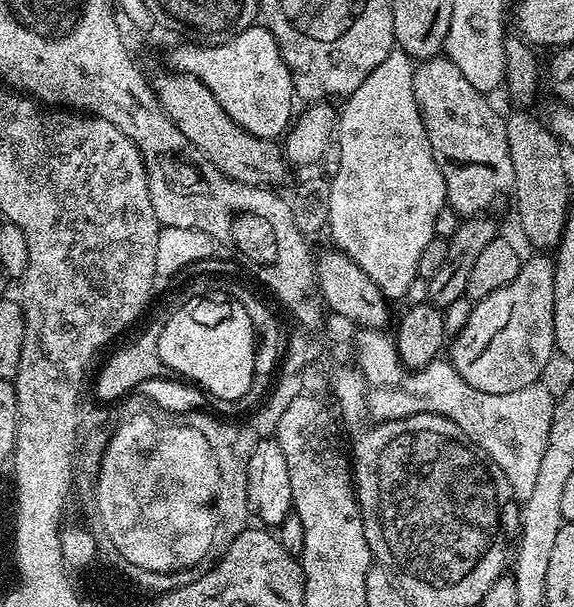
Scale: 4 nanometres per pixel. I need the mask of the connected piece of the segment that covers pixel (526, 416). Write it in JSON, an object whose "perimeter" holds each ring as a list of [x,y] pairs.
{"perimeter":[[[359,328],[352,340],[356,368],[366,380],[366,413],[375,422],[391,421],[392,419],[404,419],[408,415],[420,415],[431,413],[432,415],[444,415],[444,419],[452,419],[460,431],[480,451],[484,451],[504,471],[508,483],[512,487],[514,496],[519,502],[528,500],[532,495],[536,478],[540,471],[540,462],[544,460],[544,450],[548,448],[548,435],[552,427],[552,415],[554,414],[555,394],[550,394],[550,389],[545,383],[537,383],[523,387],[520,391],[508,394],[489,394],[470,387],[454,370],[449,360],[439,359],[423,369],[407,369],[403,365],[398,346],[393,340],[385,337],[382,329]]]}

